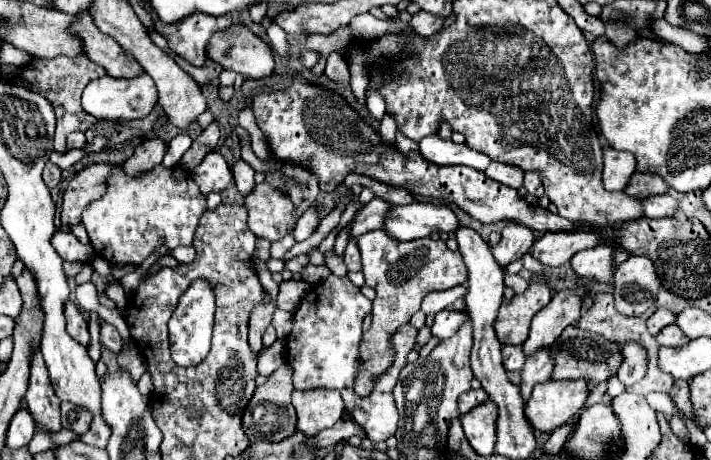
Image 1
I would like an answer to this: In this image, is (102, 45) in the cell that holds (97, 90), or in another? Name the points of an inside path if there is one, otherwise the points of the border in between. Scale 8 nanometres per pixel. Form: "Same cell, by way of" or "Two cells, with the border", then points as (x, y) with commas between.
Two cells, with the border (107, 74), (109, 74), (109, 76), (114, 76), (115, 78), (131, 79), (136, 78), (137, 76), (141, 76), (141, 74), (144, 73)

